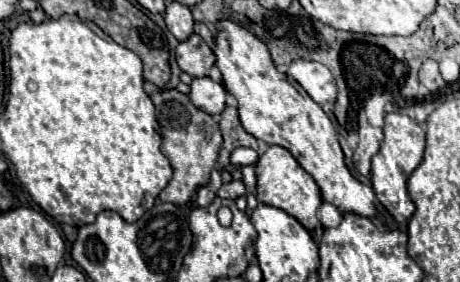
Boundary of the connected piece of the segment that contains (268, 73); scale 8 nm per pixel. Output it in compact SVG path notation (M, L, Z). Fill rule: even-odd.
M219 21L213 53L217 57L215 65L223 73L225 89L237 99L243 129L255 139L285 147L315 179L323 201L335 205L341 213L357 213L367 219L375 217L375 193L369 185L355 179L347 169L345 155L331 119L313 99L303 99L297 87L287 83L287 77L279 73L273 65L273 59L269 59L267 47L243 27L231 21Z

